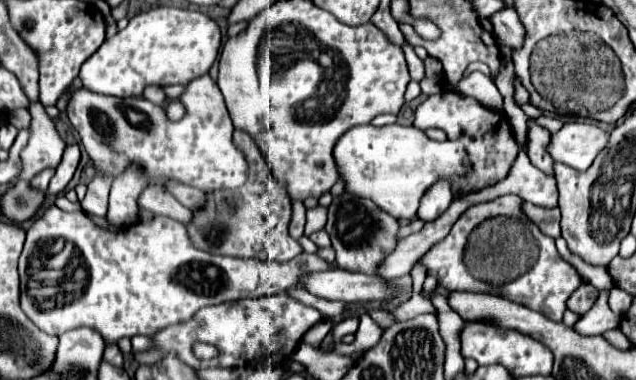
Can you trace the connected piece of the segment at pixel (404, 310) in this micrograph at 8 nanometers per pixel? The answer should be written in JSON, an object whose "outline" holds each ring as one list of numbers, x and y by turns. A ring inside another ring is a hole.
{"outline":[[413,293,413,297,401,305,397,305,393,311,391,311,395,317,399,319,411,319,419,313,437,313,435,305,421,293]]}

